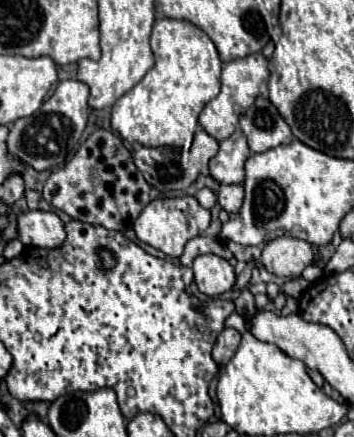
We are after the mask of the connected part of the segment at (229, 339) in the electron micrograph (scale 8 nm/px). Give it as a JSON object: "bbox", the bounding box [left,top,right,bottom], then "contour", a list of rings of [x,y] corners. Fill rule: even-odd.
{"bbox":[212,328,240,366],"contour":[[[224,328],[224,330],[218,334],[216,342],[214,342],[212,358],[214,358],[220,366],[224,366],[224,364],[234,356],[238,344],[240,344],[240,332],[234,330],[234,328]]]}

